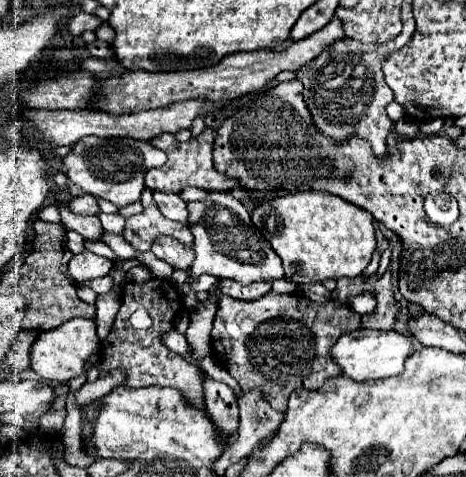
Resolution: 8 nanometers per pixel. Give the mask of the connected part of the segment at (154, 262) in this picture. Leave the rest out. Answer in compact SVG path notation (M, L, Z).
M150 250L139 252L136 256L136 260L149 267L155 278L169 280L174 270L169 264L166 264L166 262L156 257Z

